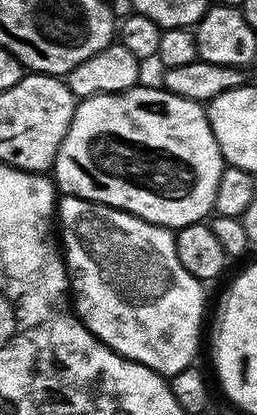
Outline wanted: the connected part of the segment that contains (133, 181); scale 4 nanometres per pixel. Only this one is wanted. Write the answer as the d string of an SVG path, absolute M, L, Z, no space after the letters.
M138 86L119 94L99 94L98 96L81 100L73 115L71 126L67 130L67 138L63 138L63 146L59 146L59 154L53 163L52 179L55 181L56 187L66 196L78 196L96 204L105 204L108 208L118 208L124 212L131 213L132 216L138 216L147 222L157 224L160 228L176 230L188 224L202 223L213 212L215 190L219 190L221 171L227 166L225 159L221 156L219 142L215 142L215 134L209 125L206 109L198 101L179 98L175 94L166 92L164 87L145 87Z

